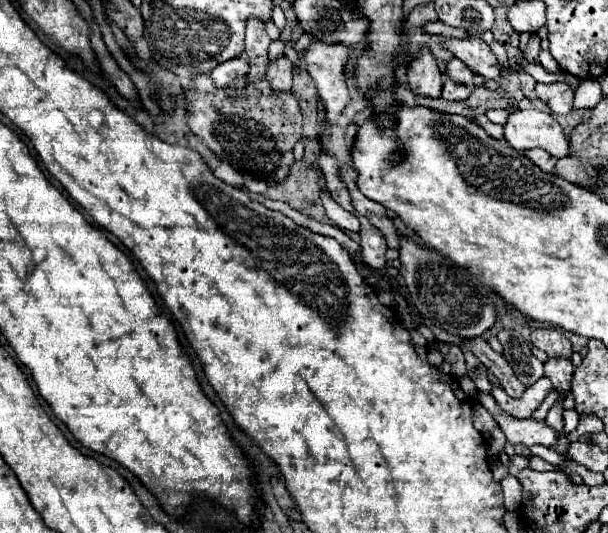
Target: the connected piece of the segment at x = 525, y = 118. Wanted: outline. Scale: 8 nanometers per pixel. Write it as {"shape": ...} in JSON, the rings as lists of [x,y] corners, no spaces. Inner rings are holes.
{"shape":[[[517,110],[509,114],[505,124],[505,140],[519,152],[543,148],[555,158],[565,158],[569,154],[569,142],[559,122],[551,114],[539,110]]]}

